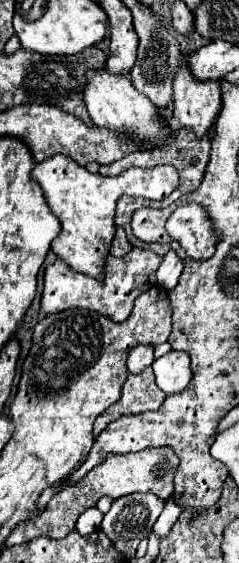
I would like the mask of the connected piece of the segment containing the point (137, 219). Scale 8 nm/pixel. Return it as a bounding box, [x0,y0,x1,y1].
[131,207,185,253]

